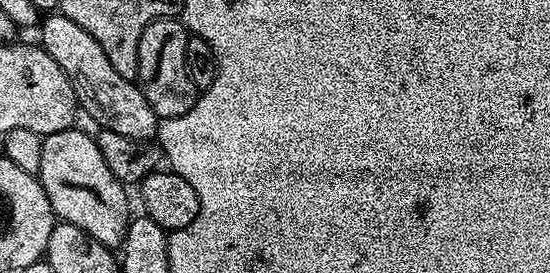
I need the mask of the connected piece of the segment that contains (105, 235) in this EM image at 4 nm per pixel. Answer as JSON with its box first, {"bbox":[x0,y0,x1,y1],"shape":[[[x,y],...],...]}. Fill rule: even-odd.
{"bbox":[38,127,132,250],"shape":[[[72,127],[68,130],[60,130],[56,134],[43,136],[42,145],[44,151],[40,157],[40,170],[38,180],[44,186],[44,194],[48,194],[48,202],[52,206],[55,217],[63,224],[71,224],[84,234],[92,234],[96,242],[100,242],[104,247],[114,250],[122,243],[126,236],[126,227],[132,219],[130,204],[126,201],[127,189],[108,170],[108,162],[104,162],[104,154],[100,154],[100,146],[95,137],[82,133],[78,128]]]}

